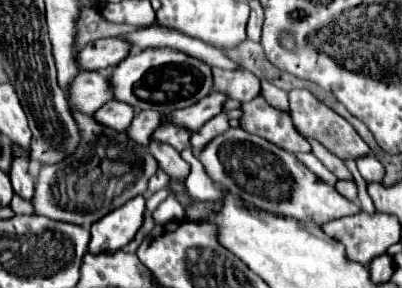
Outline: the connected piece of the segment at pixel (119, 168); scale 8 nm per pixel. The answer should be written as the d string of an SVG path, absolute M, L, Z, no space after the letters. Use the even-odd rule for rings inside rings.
M70 106L70 112L78 124L78 132L82 136L82 144L74 150L74 156L70 160L62 160L58 164L42 164L38 172L38 184L34 188L34 214L62 220L70 224L78 224L84 228L90 228L96 220L104 218L112 210L126 204L130 198L144 194L148 190L148 180L160 170L154 156L150 156L150 150L142 144L128 144L122 142L122 134L114 132L112 128L106 128L94 120L90 114L78 112L74 106ZM132 172L132 184L128 182L128 174ZM62 176L66 176L72 184L64 184L62 188ZM124 186L132 188L132 196L118 196Z

